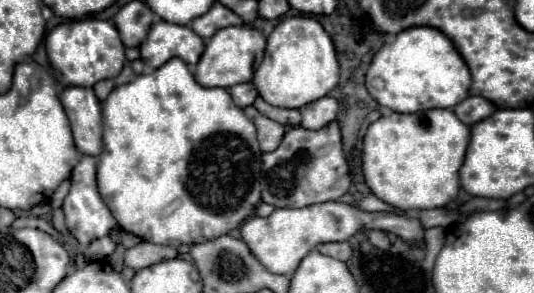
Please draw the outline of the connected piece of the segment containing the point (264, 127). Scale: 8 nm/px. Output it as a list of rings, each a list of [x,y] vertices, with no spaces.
[[[247,107],[243,111],[255,123],[255,127],[257,127],[257,137],[259,137],[261,151],[267,153],[271,149],[277,149],[279,147],[279,141],[283,139],[285,127],[279,125],[277,121],[271,121],[269,117],[263,117],[255,107]]]

